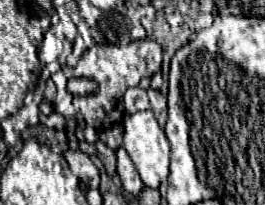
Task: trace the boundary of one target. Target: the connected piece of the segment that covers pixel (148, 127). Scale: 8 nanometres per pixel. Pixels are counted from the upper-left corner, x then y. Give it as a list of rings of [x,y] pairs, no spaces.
[[[136,111],[124,123],[124,149],[128,151],[140,179],[156,189],[168,177],[170,143],[154,113]]]

